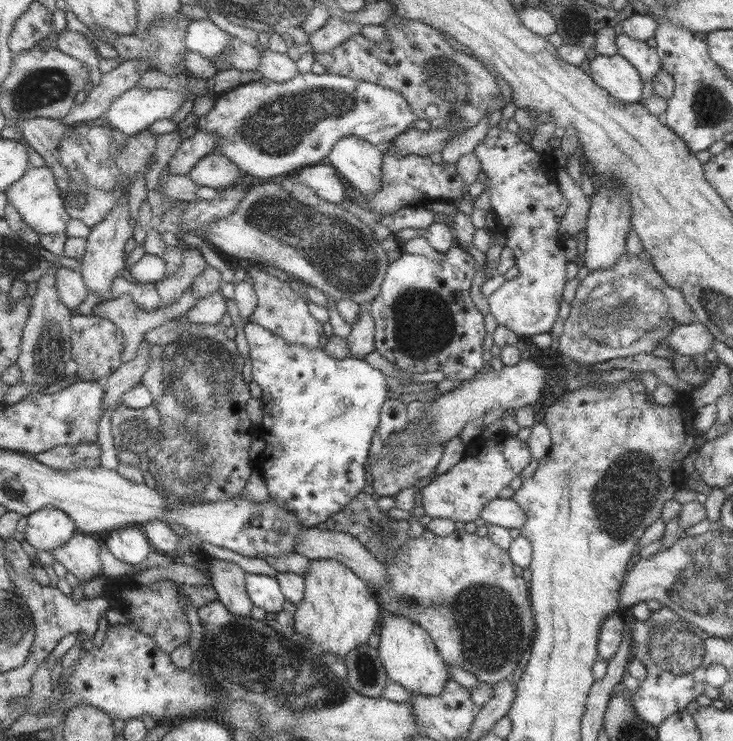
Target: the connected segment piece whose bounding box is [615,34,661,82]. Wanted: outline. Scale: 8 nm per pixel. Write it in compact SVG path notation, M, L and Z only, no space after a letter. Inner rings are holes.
M619 34L615 38L615 47L616 53L627 59L627 62L638 70L643 82L651 80L661 68L661 60L655 49L644 42Z

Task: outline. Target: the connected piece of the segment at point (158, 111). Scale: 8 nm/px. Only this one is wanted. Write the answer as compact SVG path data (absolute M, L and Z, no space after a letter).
M187 77L186 86L183 91L169 91L164 89L147 90L147 88L133 88L123 95L119 95L117 100L111 103L109 109L101 117L107 121L115 130L129 137L147 128L161 118L171 118L179 110L179 107L185 102L187 94L195 94L196 97L207 93L206 79Z

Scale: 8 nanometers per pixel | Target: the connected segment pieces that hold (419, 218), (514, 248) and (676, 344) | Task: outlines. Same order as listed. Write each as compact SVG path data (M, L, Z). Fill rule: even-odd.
M403 207L393 214L383 215L377 222L386 226L391 233L403 230L403 228L431 229L435 224L442 223L442 219L433 221L433 213L435 212L422 207Z
M494 125L487 129L485 136L475 145L472 153L479 161L479 170L485 175L490 202L490 212L496 218L495 231L505 237L504 246L511 249L518 274L510 280L504 279L487 298L488 311L496 319L496 324L506 326L514 333L523 336L533 336L541 332L551 333L555 327L559 303L563 302L563 290L567 290L567 260L563 254L563 218L567 218L567 210L571 210L571 202L567 201L567 194L559 190L559 174L557 168L562 163L557 154L540 153L531 146L530 142L523 142L520 134L515 130L507 130Z
M694 321L674 328L665 343L678 355L691 357L712 350L714 339L704 324Z

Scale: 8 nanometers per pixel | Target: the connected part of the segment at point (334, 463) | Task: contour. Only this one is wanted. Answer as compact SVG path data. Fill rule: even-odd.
M245 322L244 336L246 338L249 350L248 357L251 359L251 376L253 382L257 384L261 390L259 397L262 409L261 420L257 426L257 433L259 433L261 441L264 443L263 453L261 454L260 461L258 462L257 469L261 472L261 477L268 493L268 500L275 503L279 509L295 515L300 526L315 527L319 522L326 521L333 513L340 512L343 506L346 506L352 501L359 490L364 488L363 478L365 478L365 470L363 470L363 462L367 456L367 448L369 448L369 440L373 438L378 423L379 409L381 403L387 399L387 385L385 385L385 375L379 372L379 369L373 370L367 360L355 357L345 357L343 360L331 360L329 356L325 356L323 349L316 349L315 347L304 347L299 343L288 343L279 335L271 334L265 327Z

